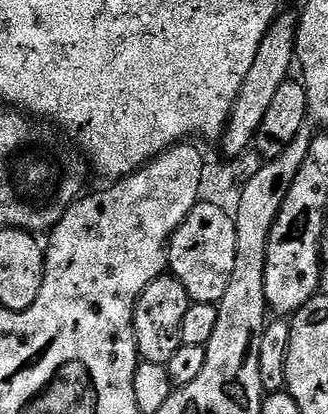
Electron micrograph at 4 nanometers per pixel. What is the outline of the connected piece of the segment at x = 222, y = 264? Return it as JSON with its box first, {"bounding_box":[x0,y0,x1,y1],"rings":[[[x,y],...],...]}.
{"bounding_box":[168,202,236,305],"rings":[[[197,202],[196,208],[182,221],[182,225],[172,235],[168,243],[168,267],[171,274],[186,289],[192,303],[210,303],[218,305],[226,297],[226,288],[230,285],[230,276],[234,274],[236,256],[236,220],[228,215],[216,203]]]}

